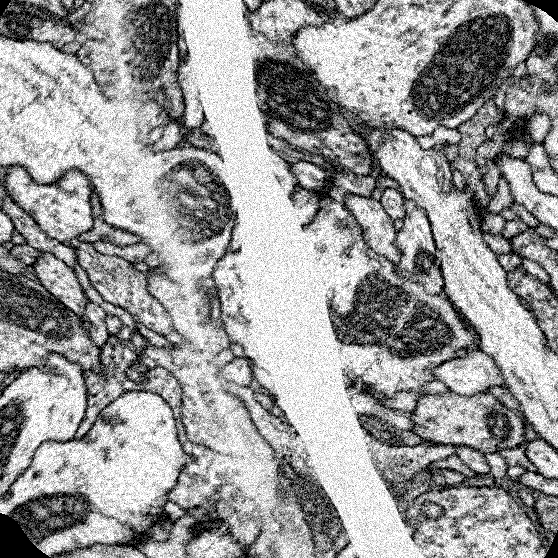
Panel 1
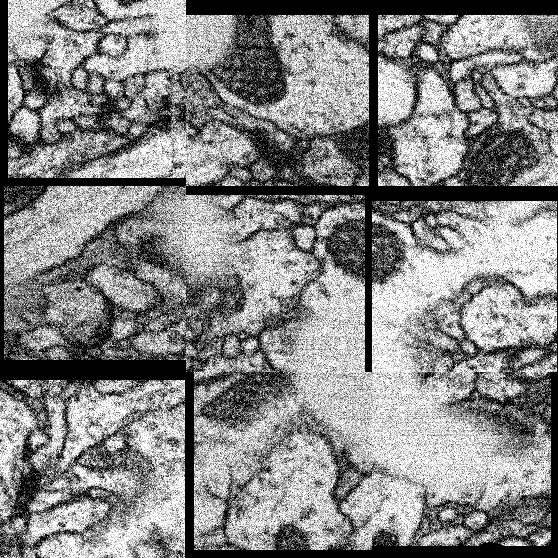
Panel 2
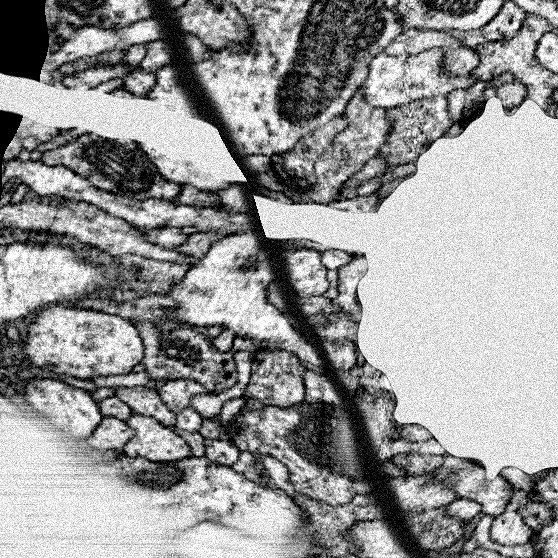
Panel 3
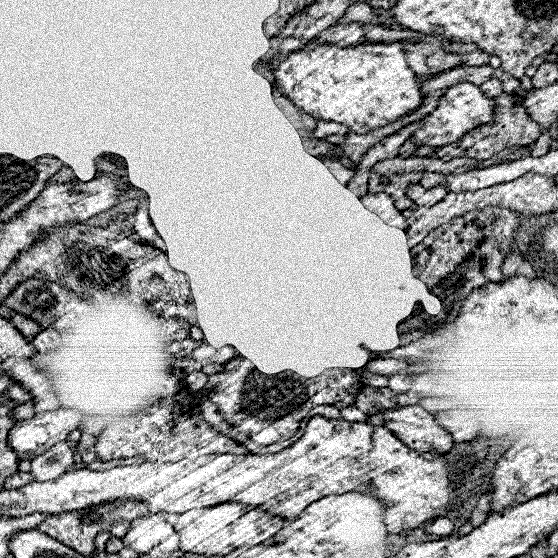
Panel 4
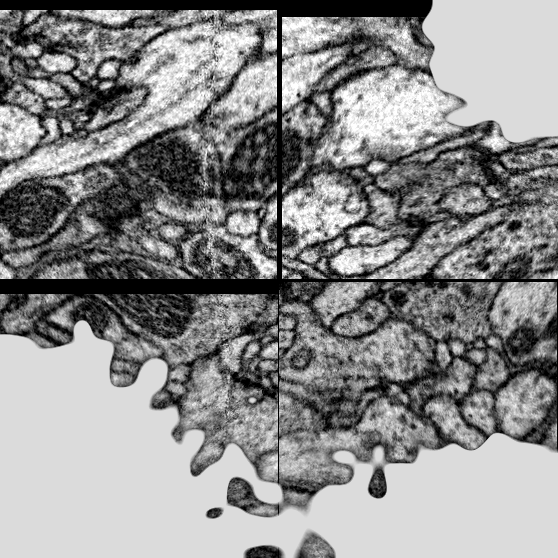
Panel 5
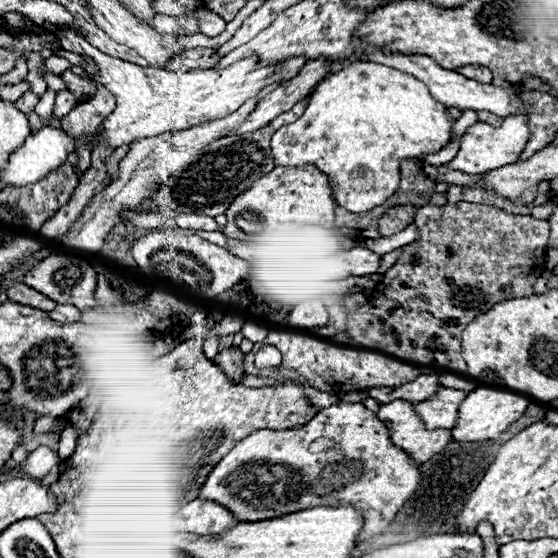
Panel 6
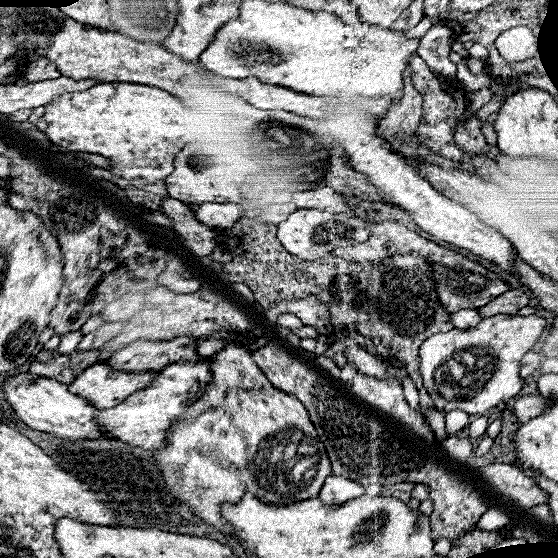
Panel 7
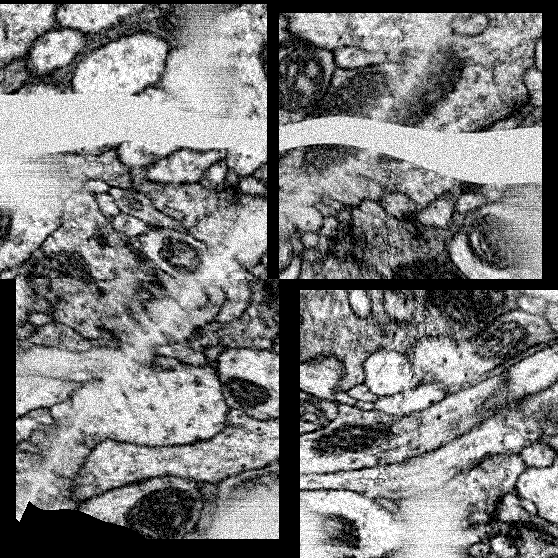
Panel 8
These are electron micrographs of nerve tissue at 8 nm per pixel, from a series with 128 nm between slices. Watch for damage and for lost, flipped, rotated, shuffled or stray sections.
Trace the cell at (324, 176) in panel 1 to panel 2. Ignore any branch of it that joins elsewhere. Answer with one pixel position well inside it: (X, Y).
(312, 213)

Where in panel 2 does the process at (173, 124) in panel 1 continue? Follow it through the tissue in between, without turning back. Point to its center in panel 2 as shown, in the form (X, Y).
(426, 235)

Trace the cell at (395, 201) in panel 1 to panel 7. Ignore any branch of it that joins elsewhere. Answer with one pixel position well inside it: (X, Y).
(322, 199)

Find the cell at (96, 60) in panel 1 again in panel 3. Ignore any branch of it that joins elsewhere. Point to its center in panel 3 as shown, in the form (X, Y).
(168, 237)

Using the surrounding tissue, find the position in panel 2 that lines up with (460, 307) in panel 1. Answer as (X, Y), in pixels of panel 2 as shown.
(126, 206)

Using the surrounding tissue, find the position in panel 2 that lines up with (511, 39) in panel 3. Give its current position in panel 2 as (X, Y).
(77, 29)

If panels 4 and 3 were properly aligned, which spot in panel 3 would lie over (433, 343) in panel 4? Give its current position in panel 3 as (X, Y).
(158, 370)

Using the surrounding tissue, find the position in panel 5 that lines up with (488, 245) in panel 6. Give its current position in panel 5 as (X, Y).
(553, 209)

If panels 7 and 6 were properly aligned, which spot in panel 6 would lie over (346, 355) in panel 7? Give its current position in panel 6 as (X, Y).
(208, 343)

